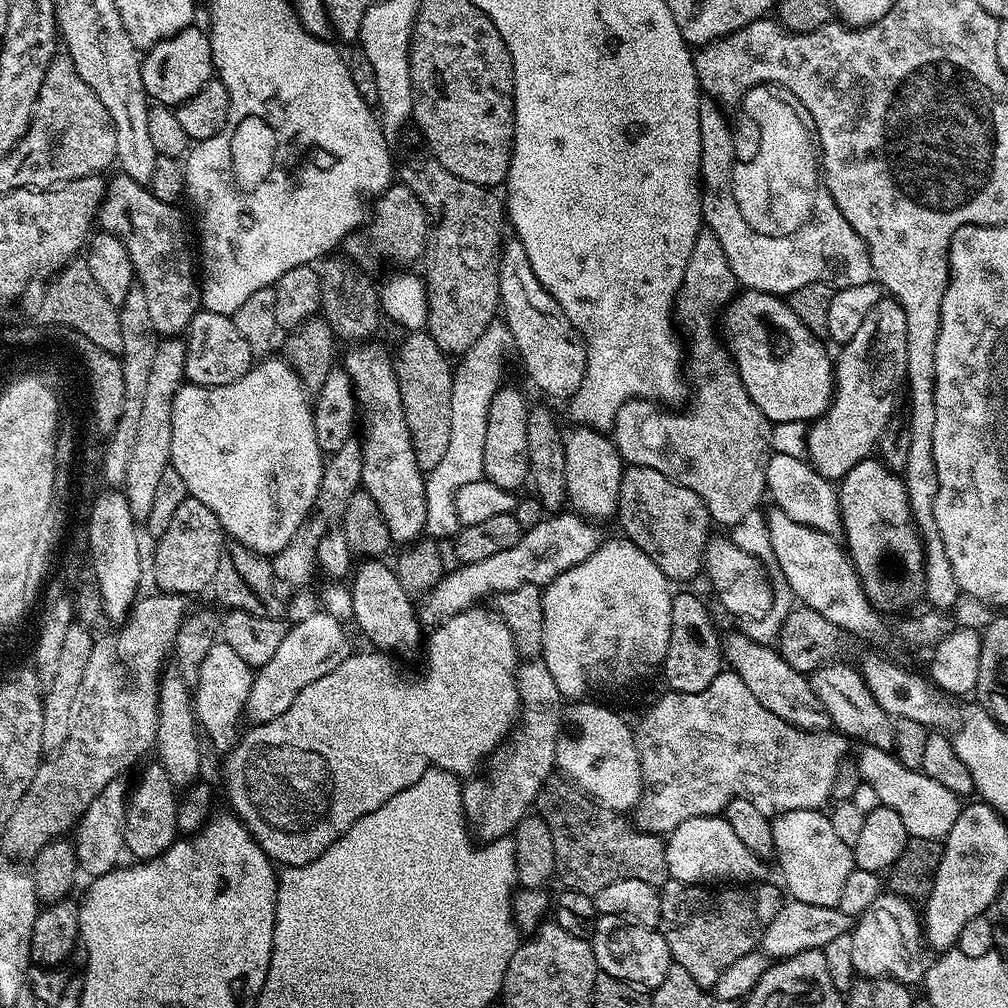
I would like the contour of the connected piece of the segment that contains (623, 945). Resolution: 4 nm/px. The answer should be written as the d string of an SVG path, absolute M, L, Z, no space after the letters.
M600 916L590 943L597 969L603 975L635 984L644 990L657 988L674 962L666 946L666 938L659 930L634 924L625 916Z

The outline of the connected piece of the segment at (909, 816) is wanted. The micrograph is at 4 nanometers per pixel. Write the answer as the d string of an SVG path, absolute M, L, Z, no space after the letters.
M871 746L861 749L858 757L861 781L874 786L881 805L894 810L894 814L902 818L902 826L906 826L909 837L913 840L930 838L943 841L950 834L954 822L958 822L961 797L946 790L946 786L934 782L934 778L930 778L923 770L902 766L902 762L889 749Z

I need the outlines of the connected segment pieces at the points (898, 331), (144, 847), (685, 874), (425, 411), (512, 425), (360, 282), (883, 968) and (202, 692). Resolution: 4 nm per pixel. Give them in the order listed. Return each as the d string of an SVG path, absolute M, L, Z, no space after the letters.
M893 298L877 300L874 310L866 314L858 334L839 349L834 360L836 390L832 393L832 405L818 419L811 421L808 432L808 453L806 459L814 471L827 480L838 482L858 462L869 459L879 445L880 436L888 424L893 423L892 411L896 408L896 395L905 387L907 374L907 332L906 314L902 306Z
M158 762L152 765L140 776L140 781L131 785L124 819L124 847L127 855L132 855L137 861L154 860L165 855L168 848L178 838L176 829L176 808L178 792L170 782L170 774Z
M695 816L667 833L665 864L671 879L687 884L716 882L760 882L765 879L765 861L740 844L738 836L725 818Z
M412 330L400 344L400 353L395 353L396 377L402 394L402 406L406 410L406 426L410 426L412 445L416 447L416 461L421 472L429 474L445 457L450 445L450 414L453 365L448 365L449 357L441 352L434 338L426 330Z
M501 386L490 402L489 421L486 422L486 442L482 452L484 463L483 479L496 483L499 487L510 493L515 493L516 488L525 487L528 480L528 409L530 401L516 388Z
M332 256L325 262L320 274L320 312L341 341L368 342L380 328L382 309L377 285L352 260L344 256Z
M891 890L881 891L878 898L863 912L855 921L850 932L852 940L852 964L860 971L859 975L864 978L887 978L899 980L905 986L919 985L924 979L926 960L920 957L920 951L925 951L926 944L922 939L922 920L918 915L918 908L905 896L898 896Z
M217 642L210 650L209 654L202 661L201 673L198 674L198 682L194 687L194 707L196 709L196 719L202 725L202 732L212 739L212 744L216 748L231 749L238 739L236 727L240 724L240 716L245 715L252 689L252 677L254 669L230 646L223 642Z

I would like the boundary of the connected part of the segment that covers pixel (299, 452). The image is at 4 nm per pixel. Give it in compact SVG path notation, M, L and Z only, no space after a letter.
M264 358L261 362L253 363L252 368L246 374L242 374L242 378L238 378L234 382L229 384L223 384L222 386L202 386L201 384L190 384L183 383L176 392L176 397L172 403L172 433L170 434L170 454L172 455L171 467L174 469L177 474L181 475L182 482L186 482L188 487L189 496L193 496L198 502L202 502L202 506L208 507L210 510L214 510L214 514L218 518L220 525L224 527L225 533L229 537L233 536L231 539L237 544L243 544L245 548L249 548L252 552L259 552L261 556L266 556L272 558L276 555L277 552L280 552L292 538L294 534L297 533L298 528L302 526L305 519L308 515L311 514L312 507L315 506L317 500L318 492L320 490L320 484L322 482L322 476L324 472L324 466L326 463L325 453L322 452L321 448L318 446L318 440L314 431L314 418L312 417L312 409L314 407L313 401L310 399L309 389L305 388L303 382L300 381L298 374L293 370L291 364L283 358L277 358L277 360L268 360L272 358Z

